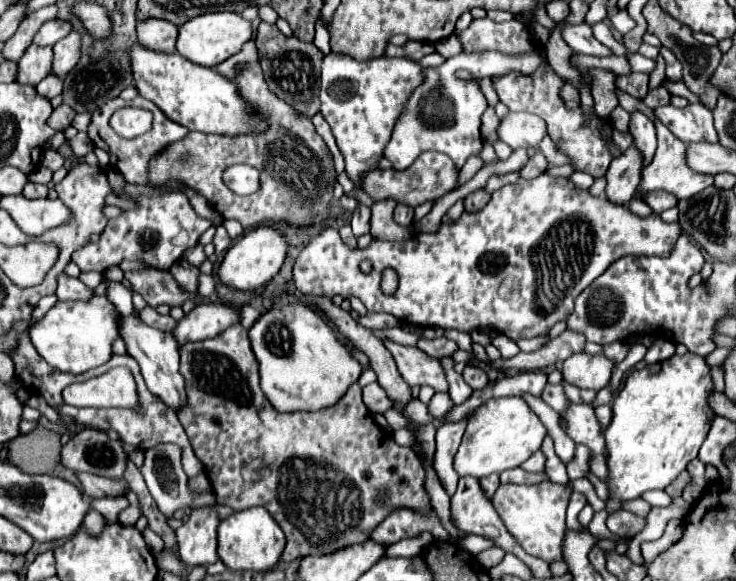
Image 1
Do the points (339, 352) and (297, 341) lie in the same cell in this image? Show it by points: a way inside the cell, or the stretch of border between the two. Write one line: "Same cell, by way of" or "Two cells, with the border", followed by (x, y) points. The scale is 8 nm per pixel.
Same cell, by way of (327, 344)

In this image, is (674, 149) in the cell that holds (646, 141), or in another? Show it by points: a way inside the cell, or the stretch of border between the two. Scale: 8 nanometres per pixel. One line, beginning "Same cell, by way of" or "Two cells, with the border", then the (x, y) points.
Two cells, with the border (642, 169), (648, 166), (648, 164), (651, 162), (651, 159), (653, 159), (657, 148), (657, 132), (655, 123)

